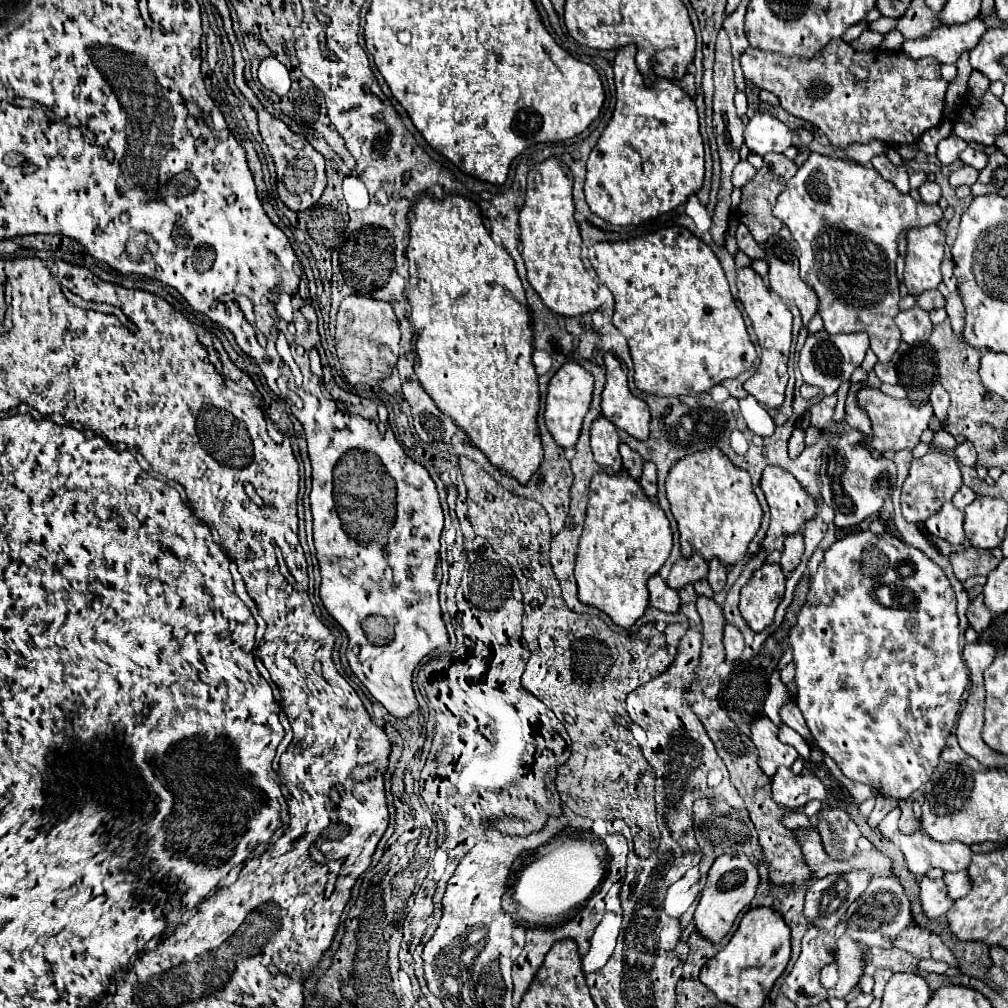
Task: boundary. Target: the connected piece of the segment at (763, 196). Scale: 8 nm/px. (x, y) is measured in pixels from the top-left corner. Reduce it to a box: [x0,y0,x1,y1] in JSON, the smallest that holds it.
[738,153,798,245]

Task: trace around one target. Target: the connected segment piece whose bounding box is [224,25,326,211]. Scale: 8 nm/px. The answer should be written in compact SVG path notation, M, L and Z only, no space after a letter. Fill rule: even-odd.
M224 25L228 39L232 43L234 49L234 77L236 77L236 87L240 89L240 93L250 101L250 105L258 111L258 125L260 125L260 135L264 139L264 143L268 145L268 151L272 153L274 165L276 165L276 175L278 175L278 195L284 201L286 207L290 207L292 211L302 211L312 207L314 203L318 203L318 199L322 197L324 189L326 189L326 159L306 141L304 135L298 135L294 131L288 129L288 125L284 121L280 121L278 117L274 117L272 113L268 113L262 103L256 99L256 95L252 93L252 89L248 87L246 79L244 79L244 59L234 35L232 25Z

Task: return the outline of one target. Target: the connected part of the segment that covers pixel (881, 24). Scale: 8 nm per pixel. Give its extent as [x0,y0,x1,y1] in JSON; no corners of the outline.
[870,17,898,33]

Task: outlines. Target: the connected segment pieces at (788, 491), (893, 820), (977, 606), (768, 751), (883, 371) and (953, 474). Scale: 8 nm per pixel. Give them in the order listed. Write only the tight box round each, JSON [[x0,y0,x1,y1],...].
[[762,465,816,553],[878,807,900,841],[966,595,992,633],[752,717,796,775],[874,363,898,383],[902,451,962,523]]

